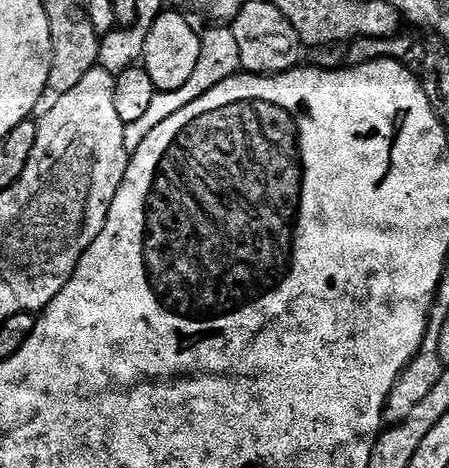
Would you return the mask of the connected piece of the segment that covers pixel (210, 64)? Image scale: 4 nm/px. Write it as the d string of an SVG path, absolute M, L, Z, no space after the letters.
M209 25L206 31L200 32L200 37L199 65L195 65L195 73L191 73L191 81L187 81L187 85L179 85L179 89L158 91L157 96L151 101L151 106L144 111L143 117L139 117L139 121L126 123L125 148L130 153L139 149L139 145L143 145L143 137L147 137L147 133L151 133L151 129L155 129L155 125L163 125L163 121L167 121L167 117L175 117L175 113L179 113L179 109L191 105L191 101L203 97L203 93L215 89L215 85L227 81L232 75L238 74L242 70L239 45L235 42L232 26Z

